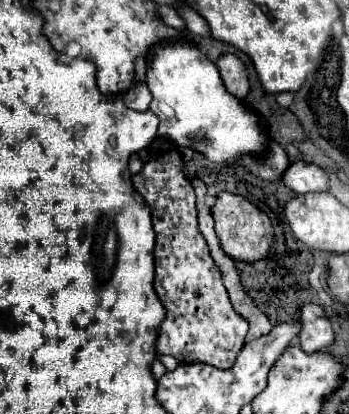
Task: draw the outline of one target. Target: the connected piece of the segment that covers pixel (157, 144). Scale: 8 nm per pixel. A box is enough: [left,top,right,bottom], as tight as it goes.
[131,137,249,367]

